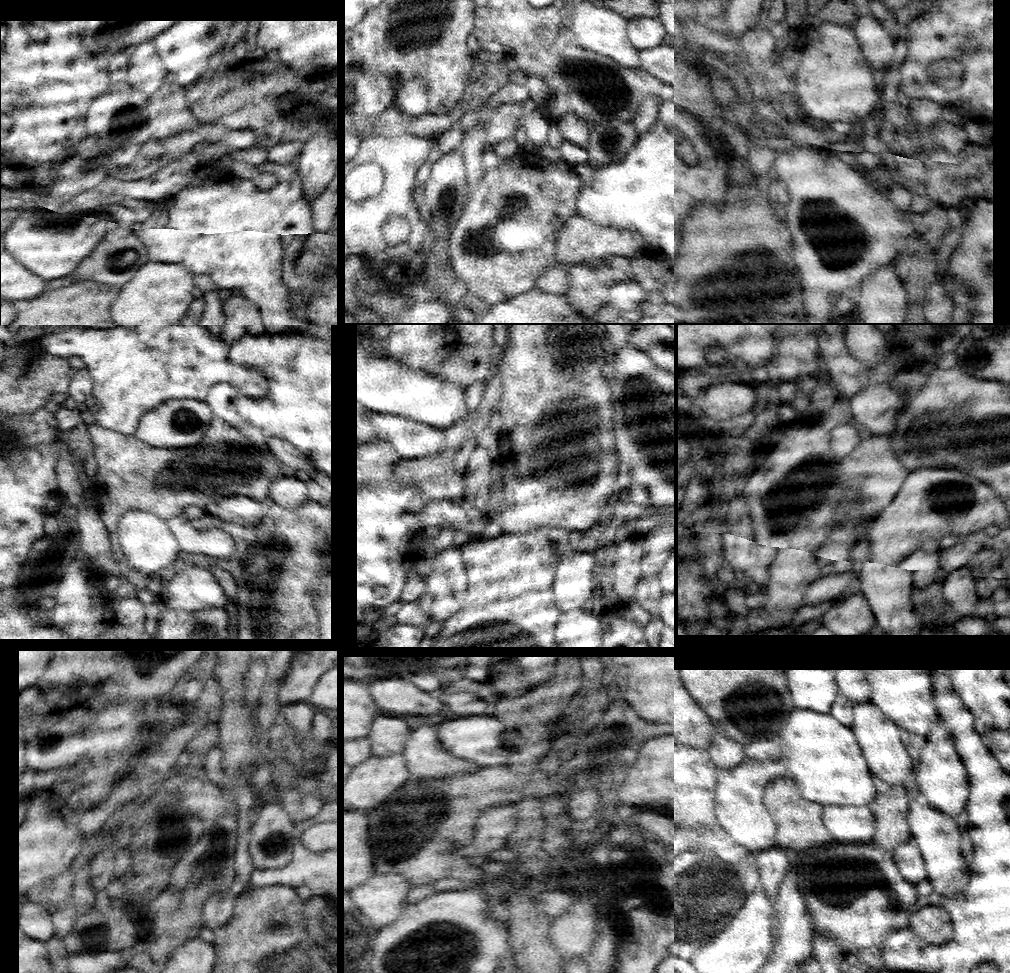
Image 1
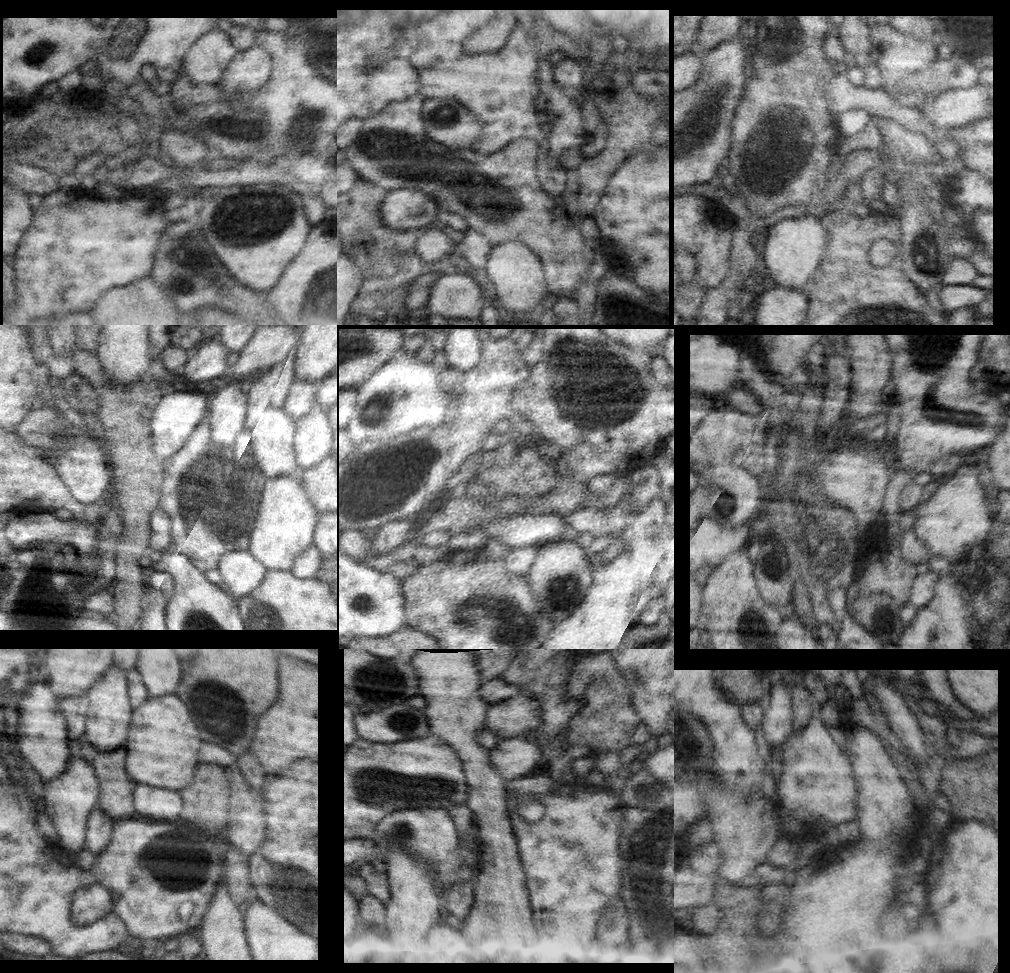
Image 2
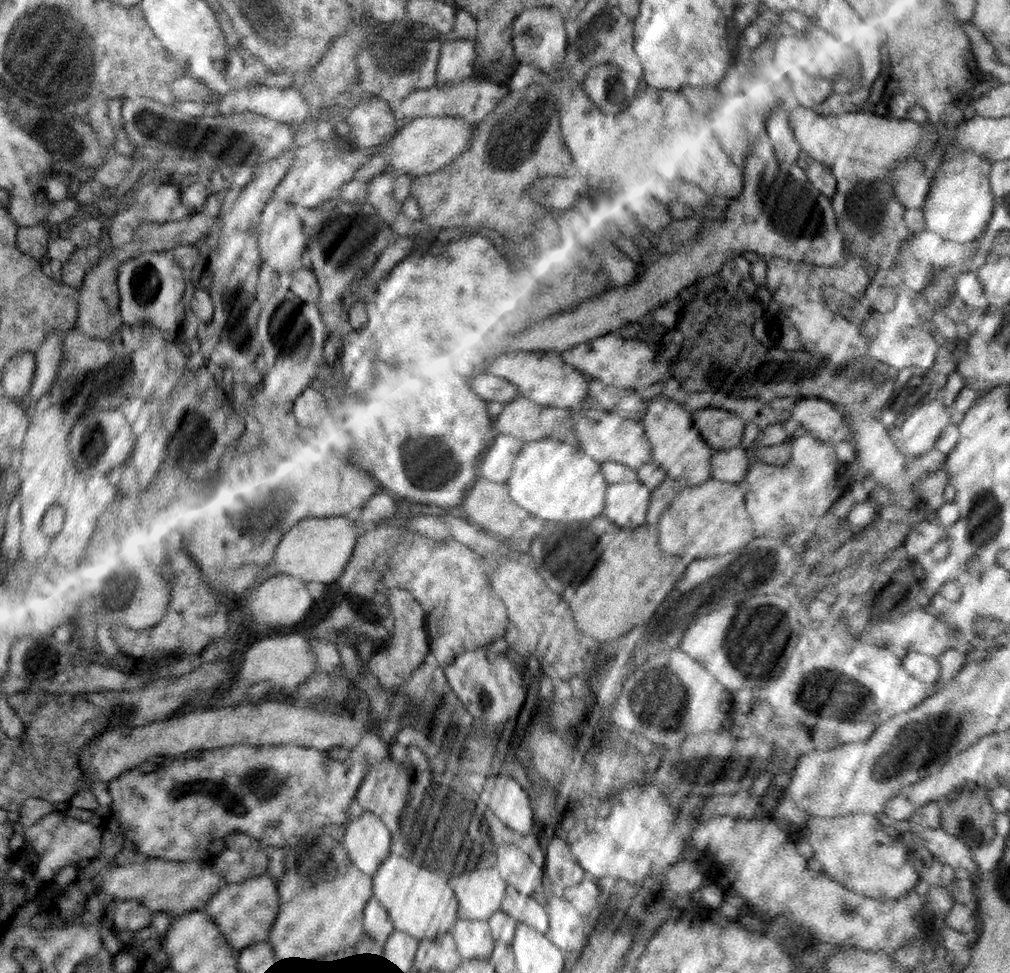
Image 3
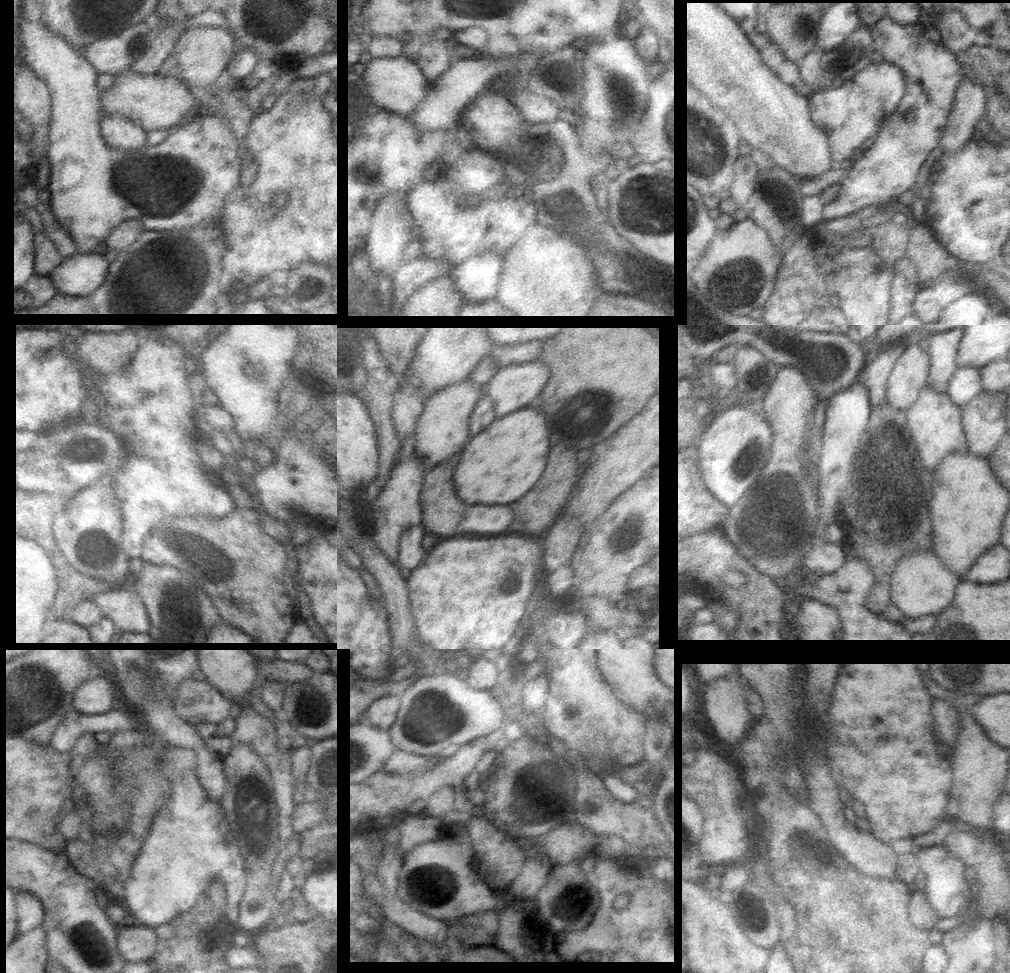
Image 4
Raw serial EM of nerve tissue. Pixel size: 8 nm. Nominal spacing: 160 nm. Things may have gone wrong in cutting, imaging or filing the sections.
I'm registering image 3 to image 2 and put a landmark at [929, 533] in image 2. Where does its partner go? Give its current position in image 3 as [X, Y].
[49, 821]

